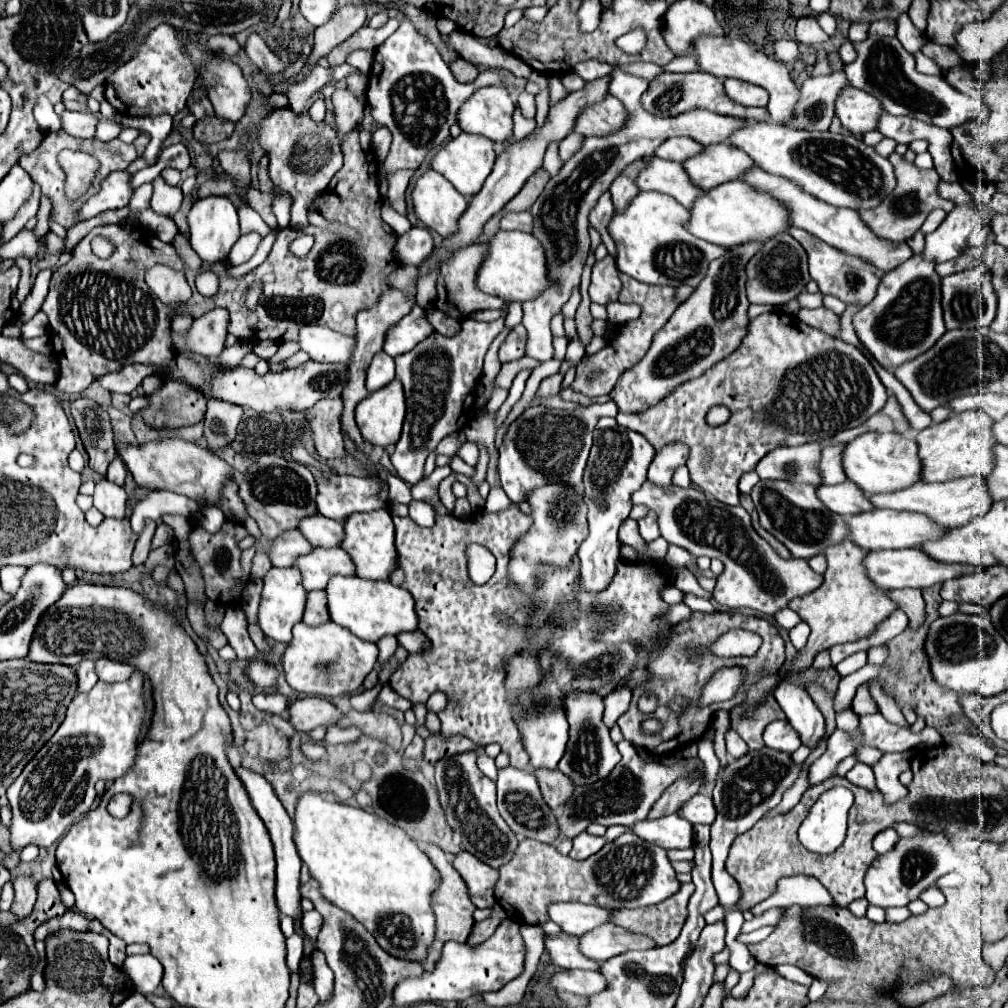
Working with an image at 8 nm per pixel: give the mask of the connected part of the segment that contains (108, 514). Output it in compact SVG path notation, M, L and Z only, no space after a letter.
M107 478L97 482L95 494L93 494L95 502L93 506L105 516L105 518L125 518L127 512L127 494L121 486L109 482Z

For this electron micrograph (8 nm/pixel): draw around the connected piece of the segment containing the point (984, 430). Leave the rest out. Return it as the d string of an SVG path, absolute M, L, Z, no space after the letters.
M963 412L953 414L945 422L933 424L919 432L919 456L923 460L923 482L945 482L951 478L975 476L991 472L995 466L991 448L997 444L993 432L993 422L985 412Z

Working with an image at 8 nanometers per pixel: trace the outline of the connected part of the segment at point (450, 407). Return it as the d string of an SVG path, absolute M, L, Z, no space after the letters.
M465 318L463 328L457 336L447 338L441 334L433 334L417 344L413 350L395 358L397 380L403 384L405 390L407 414L401 438L395 446L395 452L391 454L391 464L395 466L397 476L407 484L415 484L423 478L425 458L445 436L467 426L469 410L465 408L465 400L473 394L483 372L483 358L501 330L503 318L495 322L475 322L471 318Z

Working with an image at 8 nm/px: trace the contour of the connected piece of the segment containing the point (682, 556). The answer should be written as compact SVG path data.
M675 545L669 546L665 561L672 568L689 568L696 565L696 559L687 550Z

